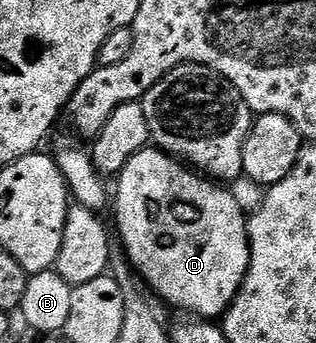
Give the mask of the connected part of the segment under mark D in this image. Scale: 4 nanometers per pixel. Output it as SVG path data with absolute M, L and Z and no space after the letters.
M146 146L134 154L131 162L127 162L127 166L119 173L117 182L117 192L115 188L117 228L121 231L121 240L125 243L126 250L129 251L129 256L127 255L128 263L133 265L142 281L150 289L153 287L163 299L174 304L175 307L186 308L189 311L186 313L196 314L201 318L224 317L226 310L231 306L231 302L239 294L239 290L243 286L245 275L249 269L249 225L247 223L247 214L239 206L239 202L235 202L232 191L228 187L222 186L220 183L198 174L192 167L186 166L180 159L174 158L170 153L164 150L158 150L153 146Z

